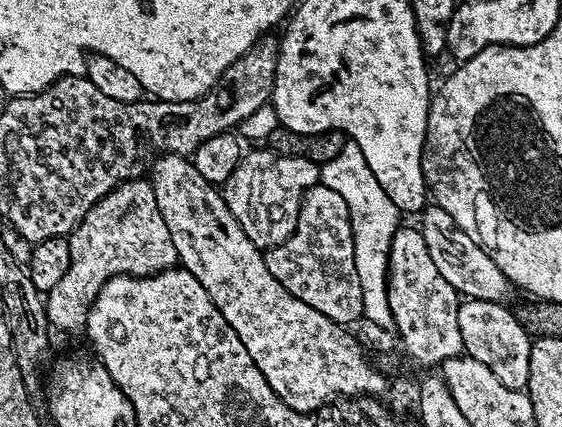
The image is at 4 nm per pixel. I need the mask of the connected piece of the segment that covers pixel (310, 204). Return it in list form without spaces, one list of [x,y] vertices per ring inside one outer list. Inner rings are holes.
[[[317,184],[304,192],[304,198],[298,211],[298,223],[290,235],[282,243],[264,253],[266,267],[270,267],[270,275],[290,291],[302,303],[314,307],[314,311],[322,311],[326,319],[334,319],[345,327],[351,326],[351,321],[361,320],[364,308],[362,307],[362,287],[358,283],[358,275],[354,267],[354,239],[350,227],[350,211],[338,191],[330,191],[330,187]]]

